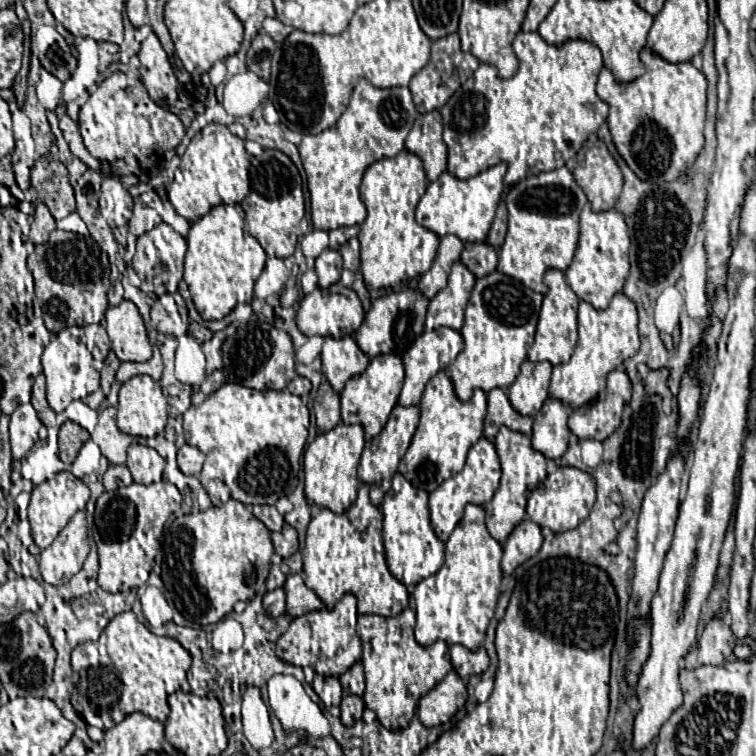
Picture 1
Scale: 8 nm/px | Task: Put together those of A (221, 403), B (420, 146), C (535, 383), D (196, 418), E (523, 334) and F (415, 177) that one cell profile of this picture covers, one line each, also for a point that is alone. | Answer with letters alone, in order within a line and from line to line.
A D
B
C
E
F

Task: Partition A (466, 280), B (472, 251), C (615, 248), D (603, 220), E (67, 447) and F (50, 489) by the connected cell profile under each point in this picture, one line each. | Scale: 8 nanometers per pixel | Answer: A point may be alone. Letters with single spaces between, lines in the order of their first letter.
A
B
C D
E
F

